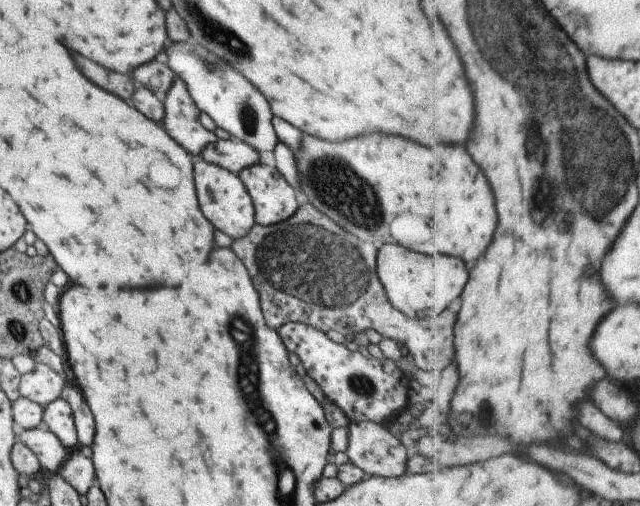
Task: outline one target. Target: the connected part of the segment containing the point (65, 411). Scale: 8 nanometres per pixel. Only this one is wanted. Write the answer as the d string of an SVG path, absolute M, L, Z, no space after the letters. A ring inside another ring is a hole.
M59 398L43 408L43 423L61 441L65 449L77 445L78 437L73 409L66 399Z

